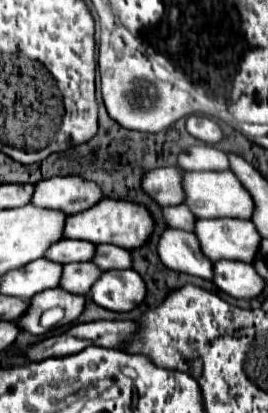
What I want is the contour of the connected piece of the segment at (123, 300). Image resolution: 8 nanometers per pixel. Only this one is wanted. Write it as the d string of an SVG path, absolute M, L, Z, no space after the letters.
M133 269L105 271L91 287L91 299L109 311L131 311L145 299L145 281Z

